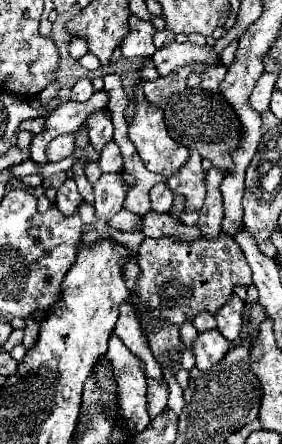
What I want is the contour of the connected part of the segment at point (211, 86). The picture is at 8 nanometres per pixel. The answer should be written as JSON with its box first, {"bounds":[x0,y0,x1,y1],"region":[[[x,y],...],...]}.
{"bounds":[202,65,226,91],"region":[[[218,65],[218,67],[202,71],[202,87],[208,89],[208,91],[218,91],[220,81],[224,81],[224,75],[226,75],[224,65]]]}

